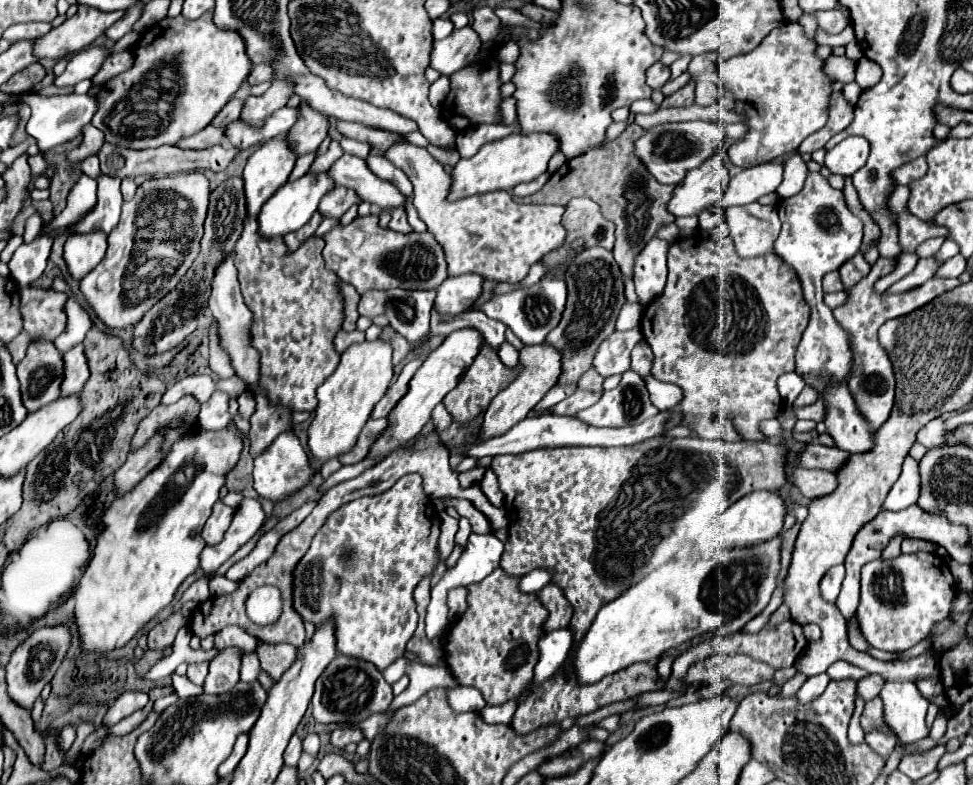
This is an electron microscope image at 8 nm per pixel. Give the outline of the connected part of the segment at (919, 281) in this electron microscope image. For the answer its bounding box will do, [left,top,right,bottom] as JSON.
[885,257,941,293]

